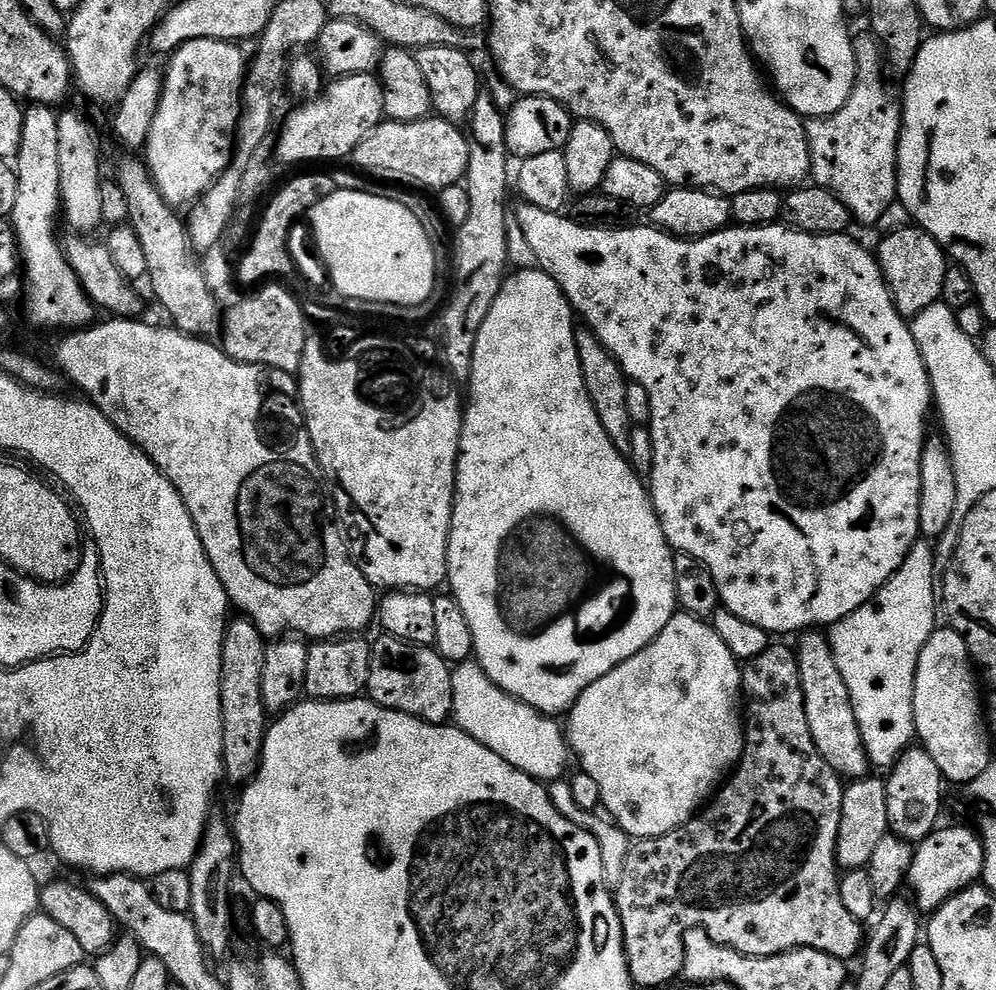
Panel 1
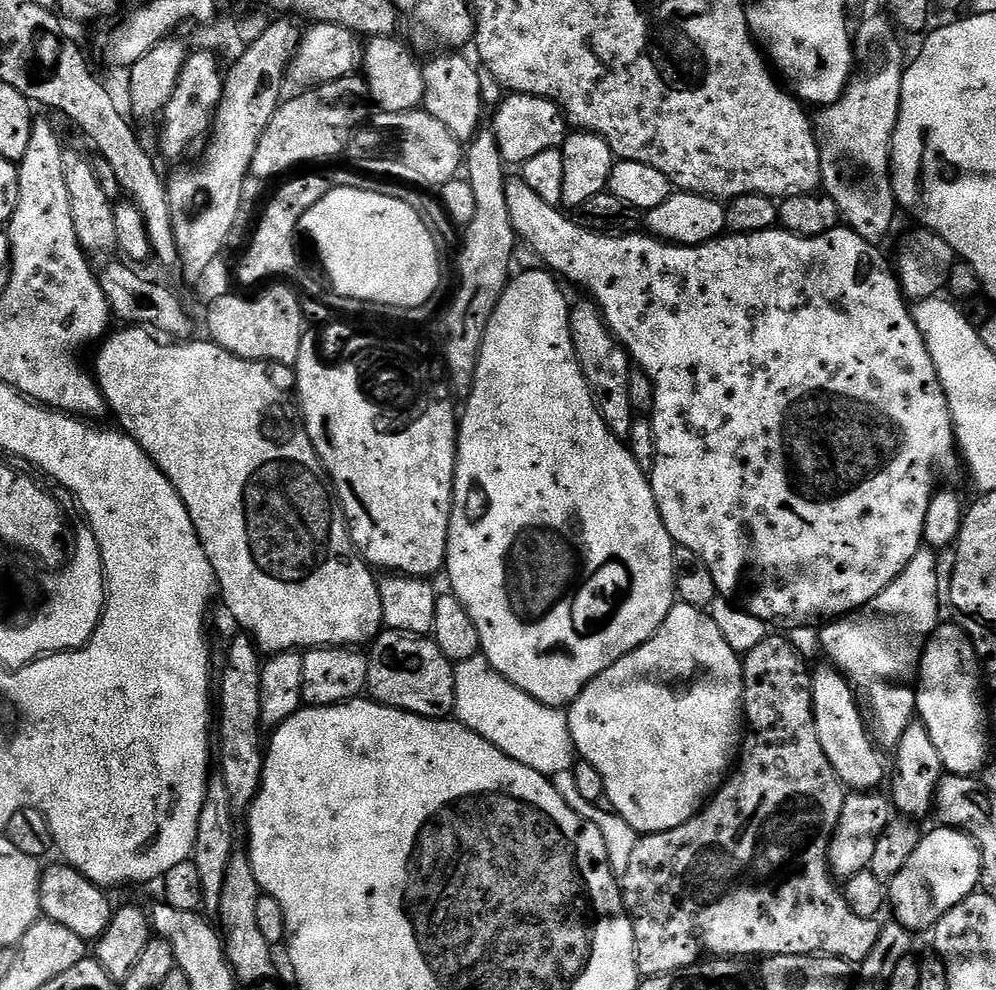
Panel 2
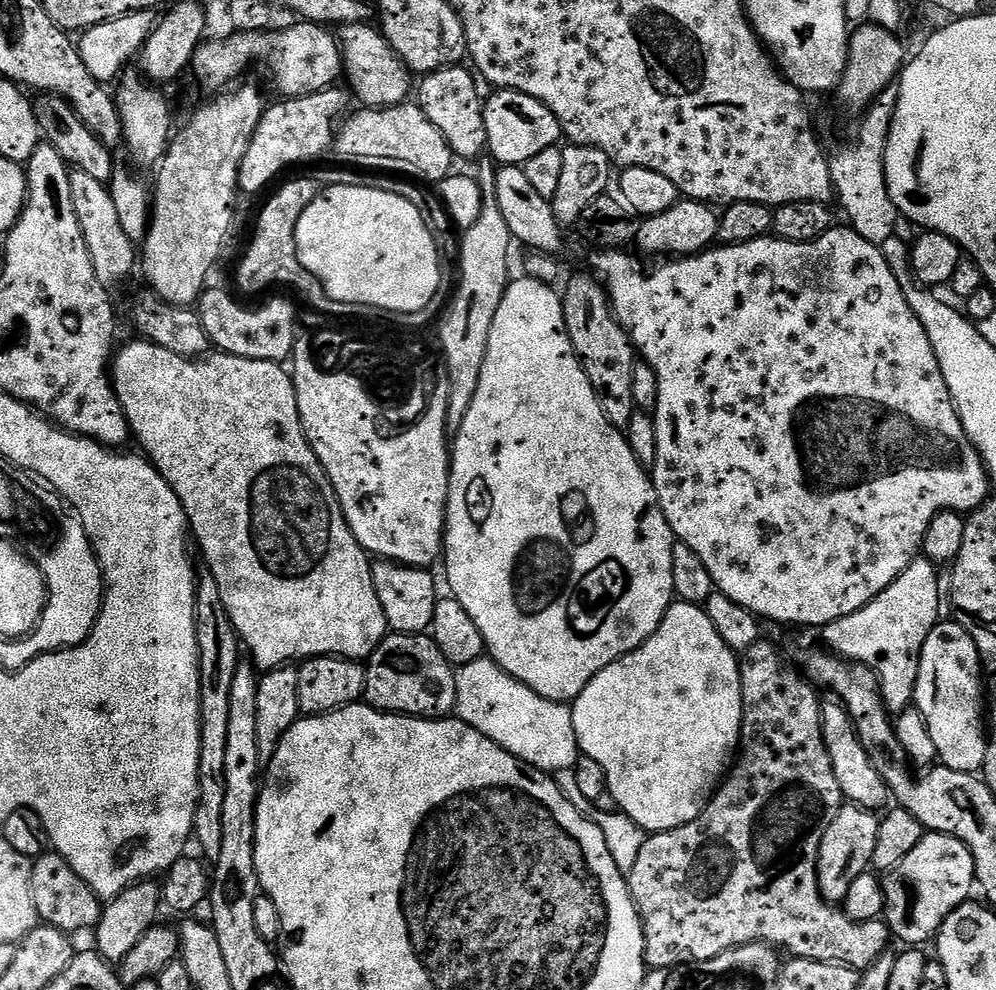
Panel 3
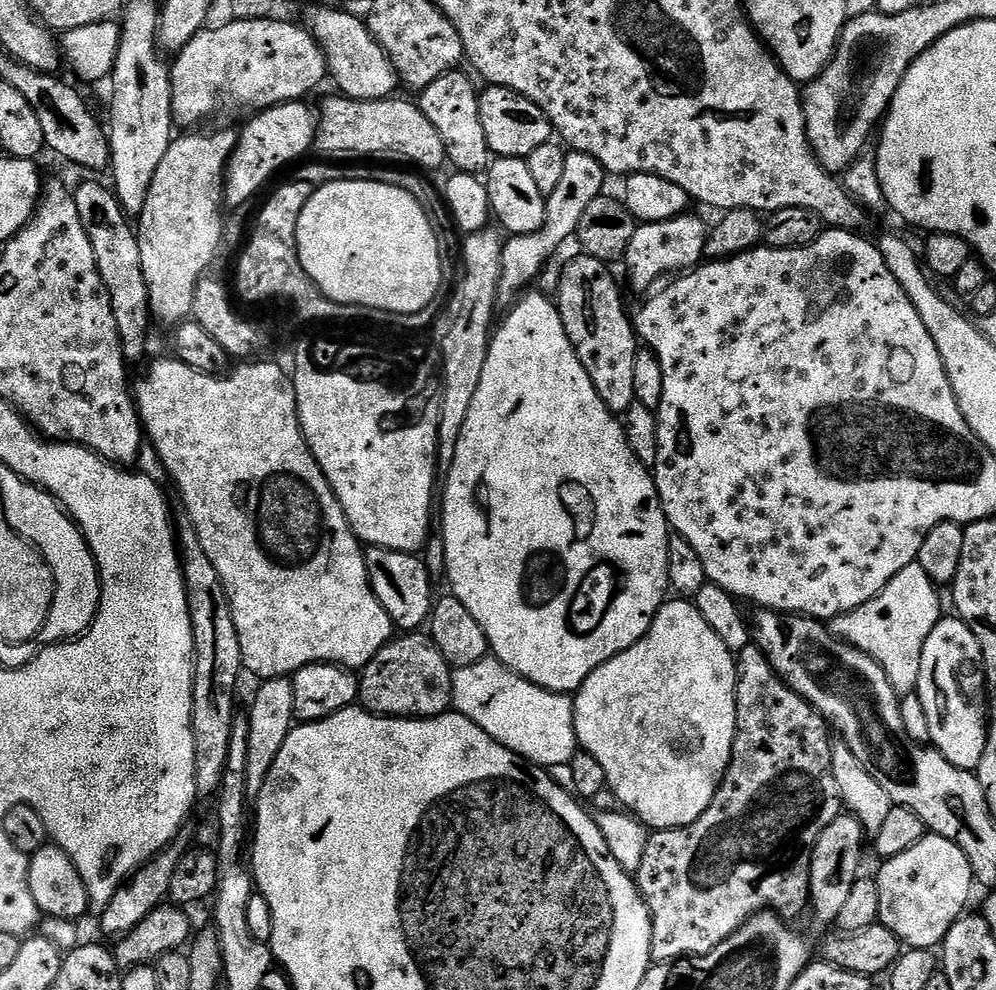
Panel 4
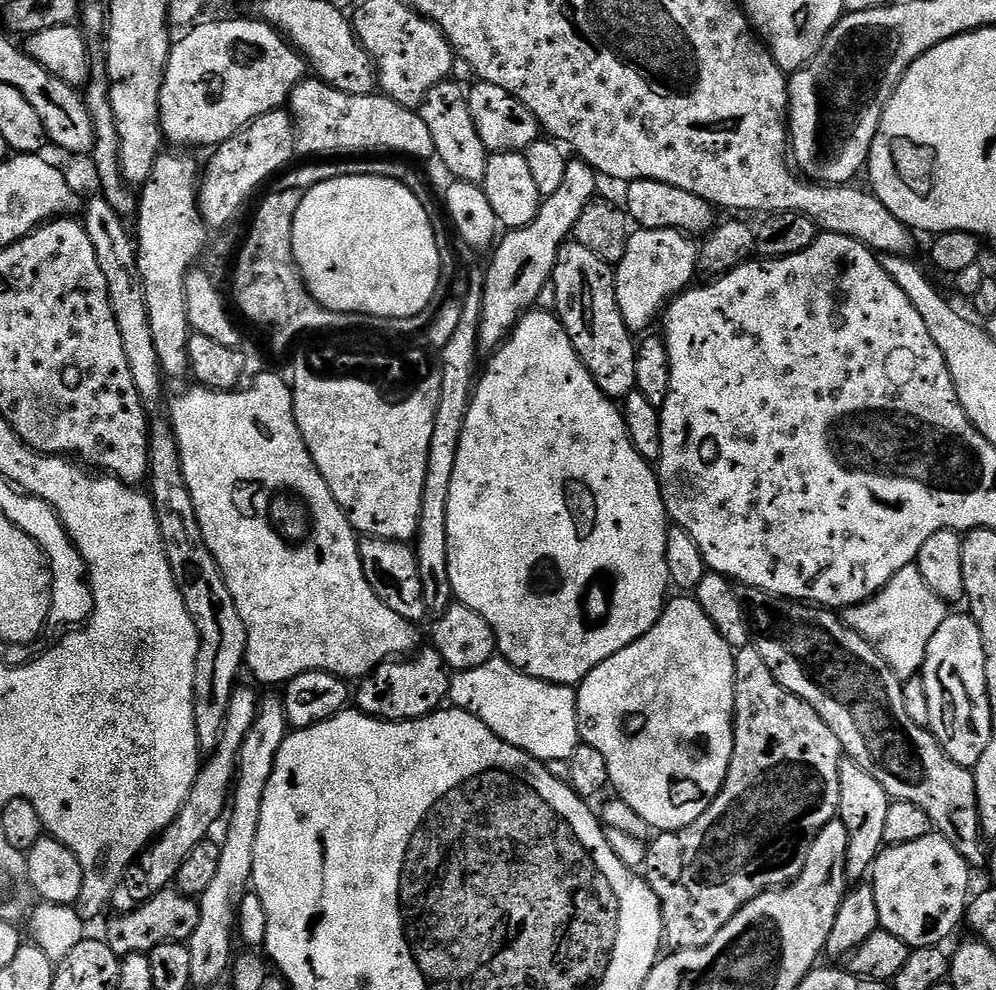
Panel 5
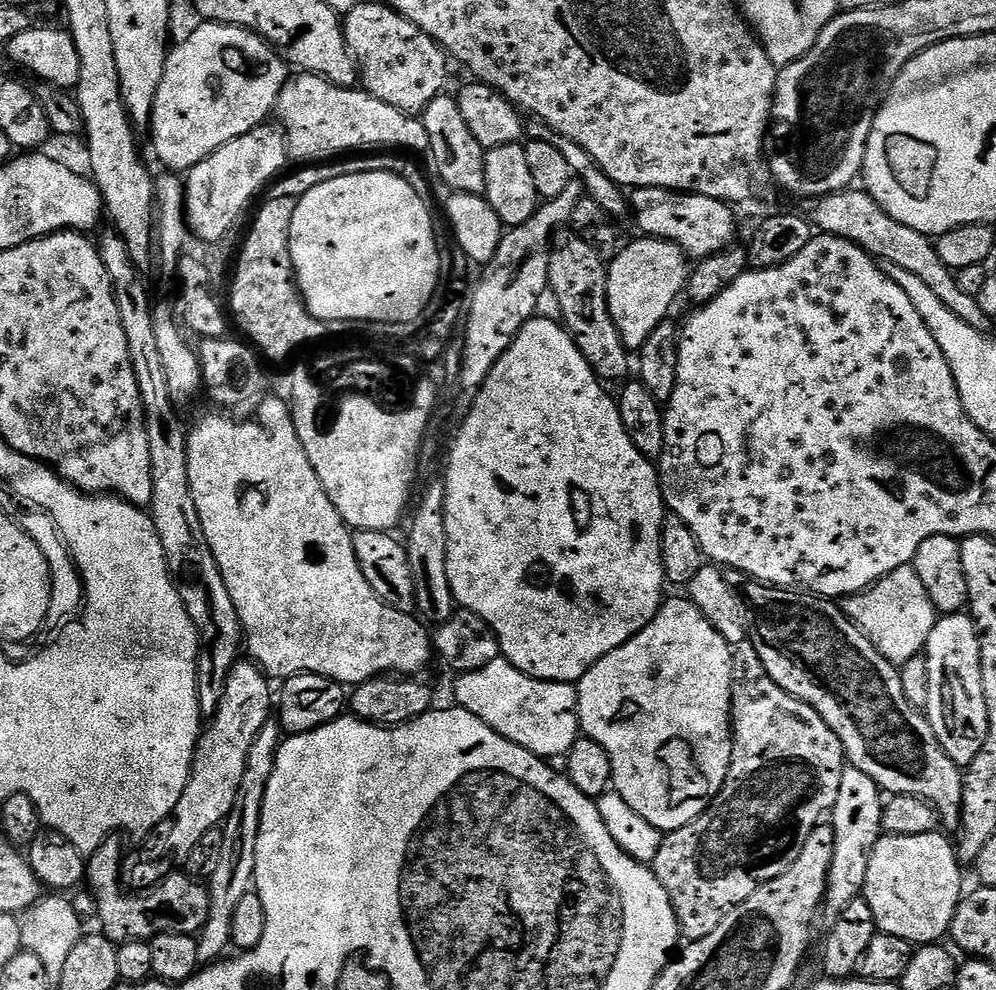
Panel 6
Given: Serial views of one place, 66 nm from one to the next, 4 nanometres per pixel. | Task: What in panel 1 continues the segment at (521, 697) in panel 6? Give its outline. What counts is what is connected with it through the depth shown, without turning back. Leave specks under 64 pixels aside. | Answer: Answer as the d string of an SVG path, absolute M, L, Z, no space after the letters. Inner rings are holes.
M475 659L466 660L463 664L455 665L452 668L452 715L455 727L460 728L470 738L482 742L498 758L510 762L518 770L522 770L526 775L532 776L541 782L555 782L565 775L568 768L568 756L570 760L570 745L566 739L566 732L563 727L556 725L557 721L551 716L534 710L529 704L523 704L520 700L515 700L510 694L506 694L500 689L490 677L482 670L482 666L476 663Z

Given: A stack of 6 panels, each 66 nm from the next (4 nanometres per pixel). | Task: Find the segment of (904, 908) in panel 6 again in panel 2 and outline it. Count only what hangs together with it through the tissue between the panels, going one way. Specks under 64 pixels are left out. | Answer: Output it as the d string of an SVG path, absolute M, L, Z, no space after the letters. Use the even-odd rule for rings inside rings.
M936 826L933 832L925 831L921 835L918 850L914 850L910 862L906 862L890 881L890 904L896 915L893 916L895 923L913 934L931 933L951 908L979 888L980 852L975 842L957 828Z

